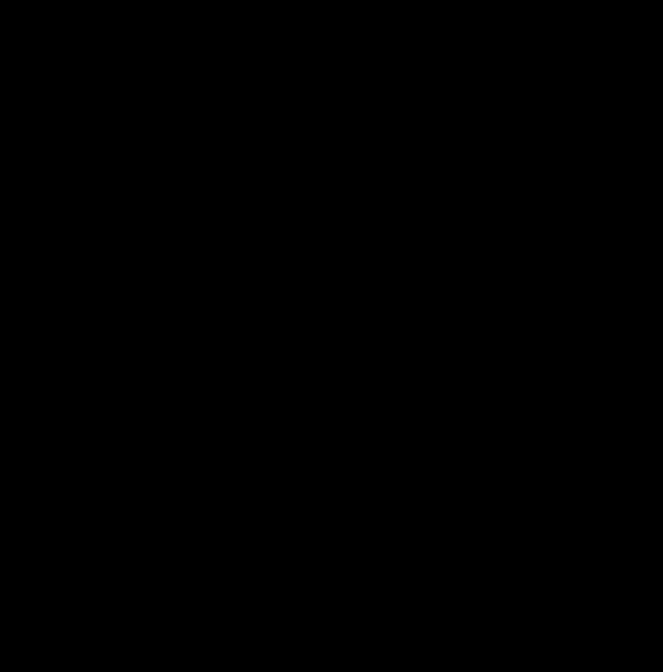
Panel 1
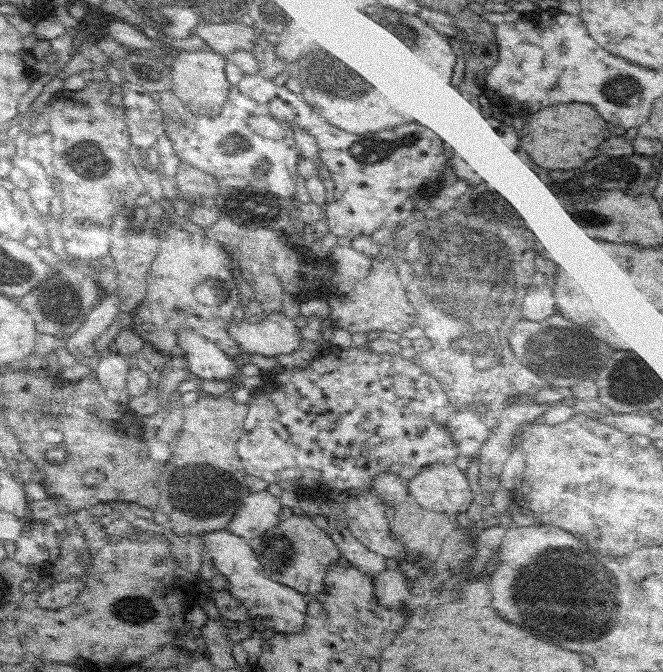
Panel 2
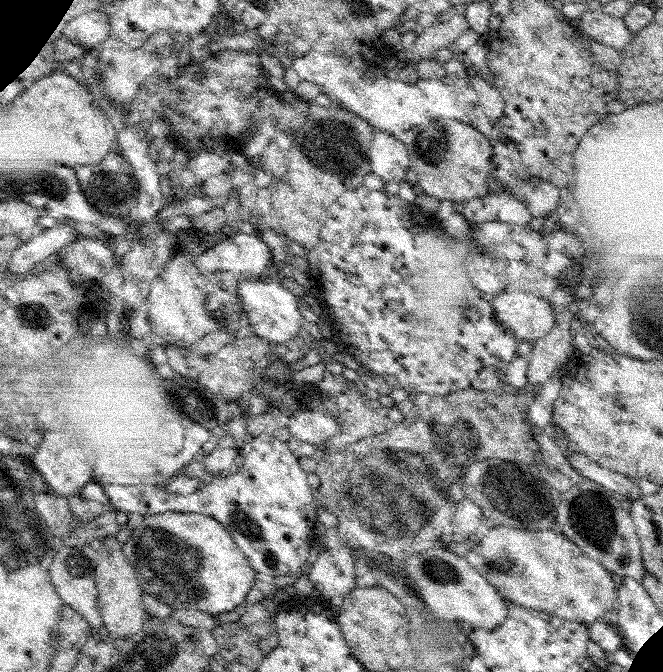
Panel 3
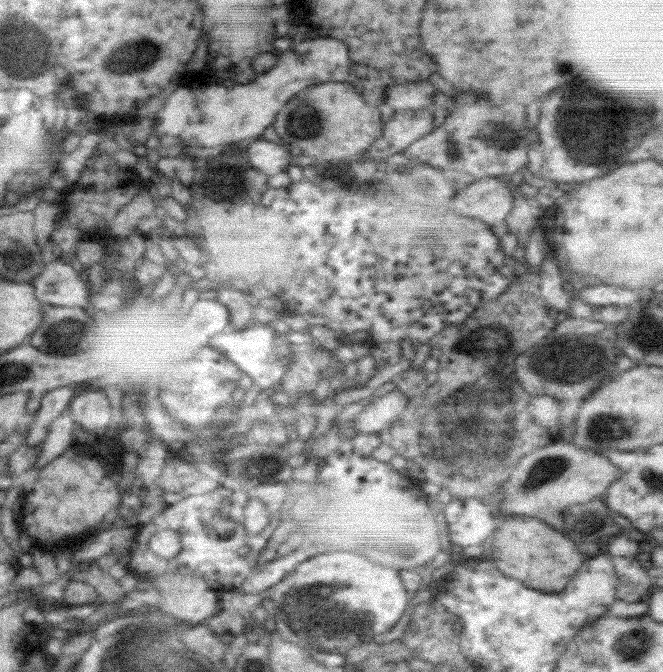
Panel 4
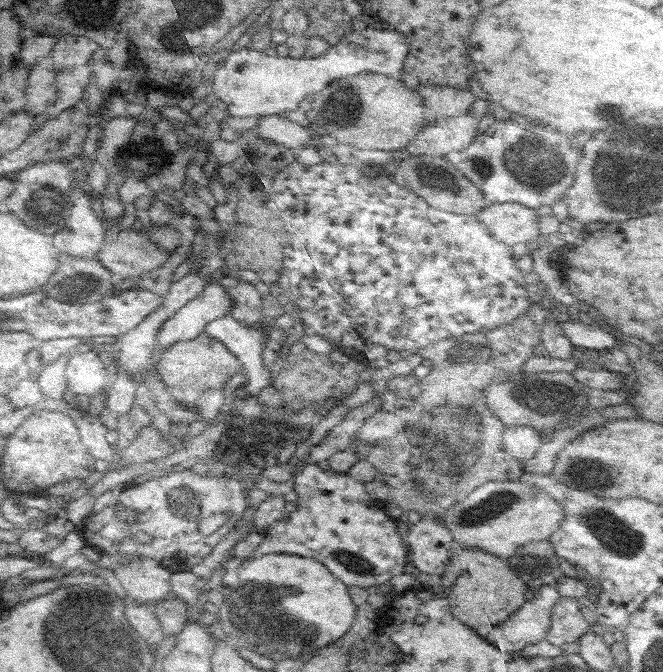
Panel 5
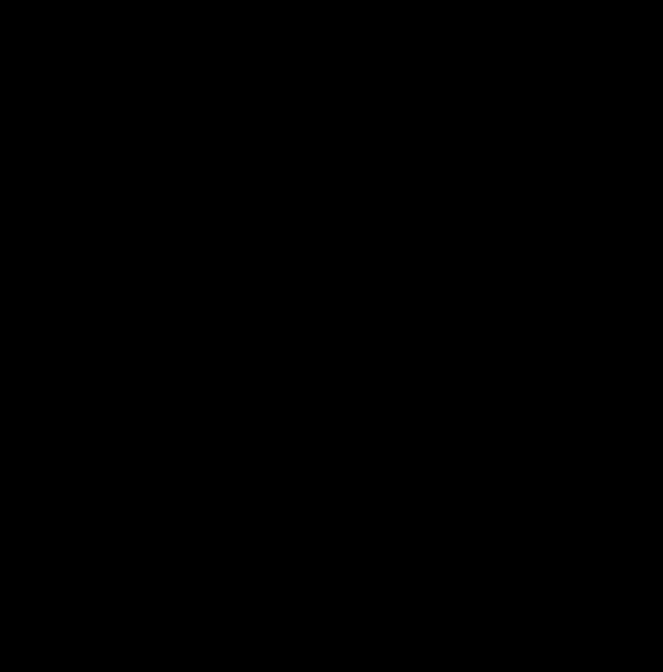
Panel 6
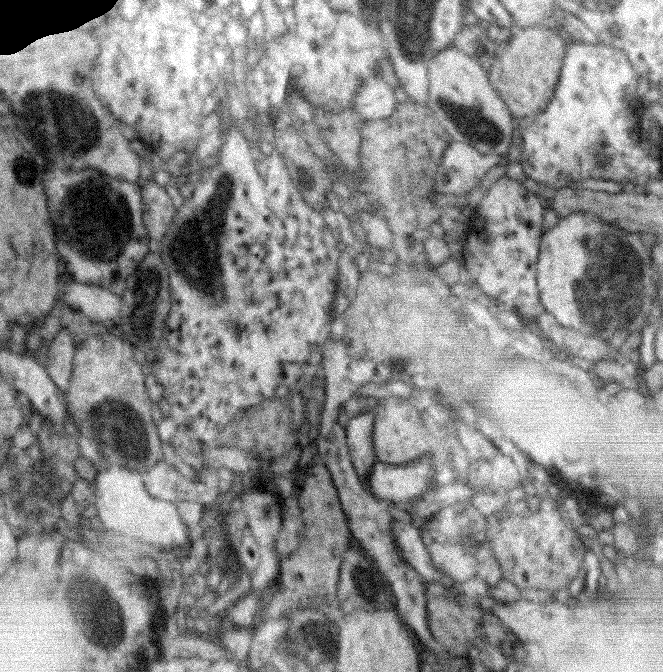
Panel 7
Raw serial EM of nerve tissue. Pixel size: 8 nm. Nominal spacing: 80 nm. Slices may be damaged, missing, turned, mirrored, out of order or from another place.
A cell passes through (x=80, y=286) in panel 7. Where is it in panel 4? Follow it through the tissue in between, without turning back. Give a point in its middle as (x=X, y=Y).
(x=408, y=125)

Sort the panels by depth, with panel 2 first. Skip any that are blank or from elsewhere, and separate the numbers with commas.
2, 3, 4, 5, 7

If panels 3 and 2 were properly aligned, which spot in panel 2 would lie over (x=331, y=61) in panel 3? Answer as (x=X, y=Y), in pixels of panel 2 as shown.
(x=144, y=551)

